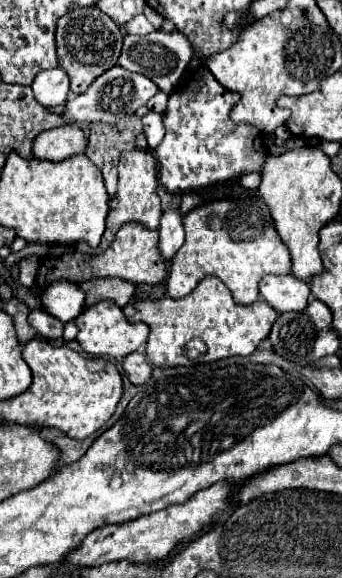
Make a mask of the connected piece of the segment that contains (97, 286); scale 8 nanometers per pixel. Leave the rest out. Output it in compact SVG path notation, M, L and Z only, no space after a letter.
M108 277L108 279L92 279L80 285L80 289L86 293L86 301L84 307L92 307L98 301L104 299L112 299L116 301L120 307L128 305L132 295L134 295L134 285L124 281L124 279L116 279L116 277Z

